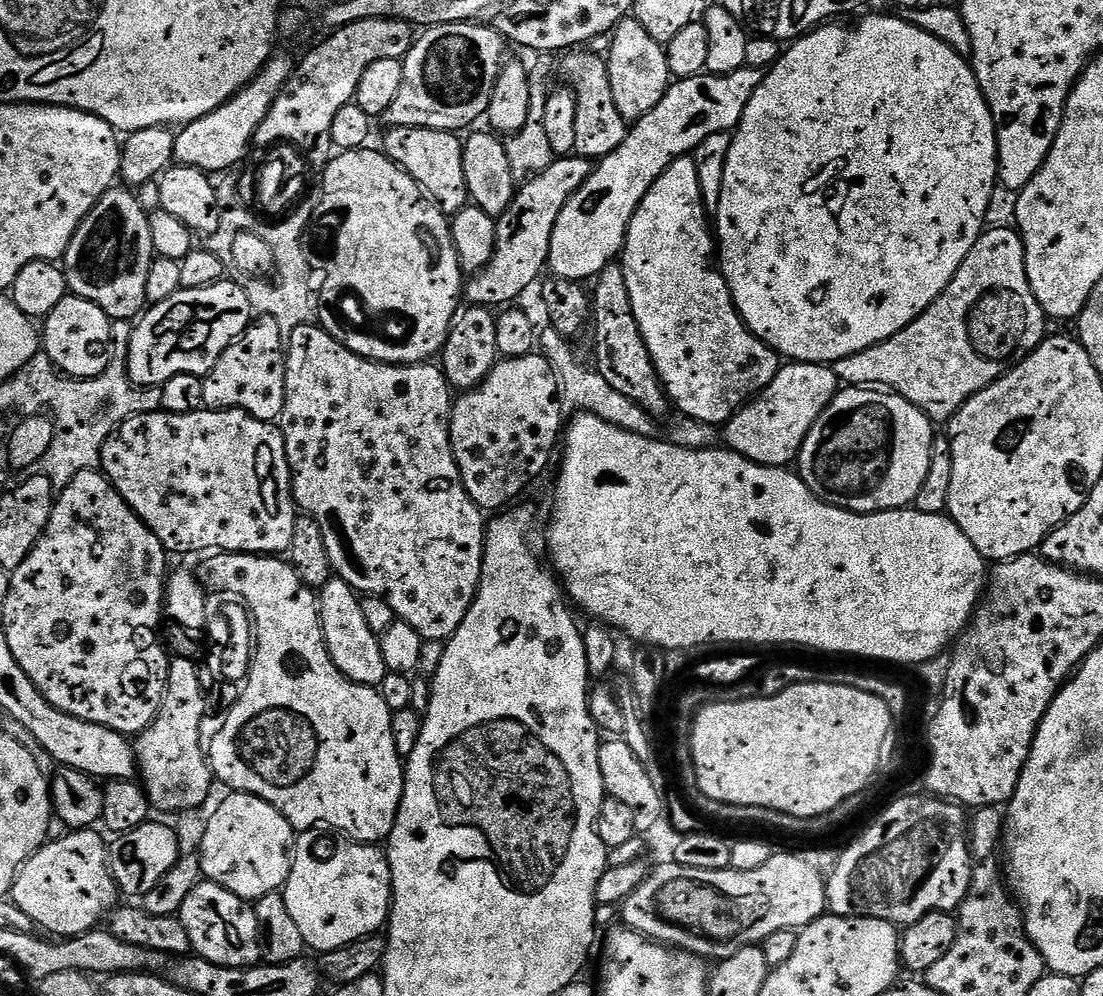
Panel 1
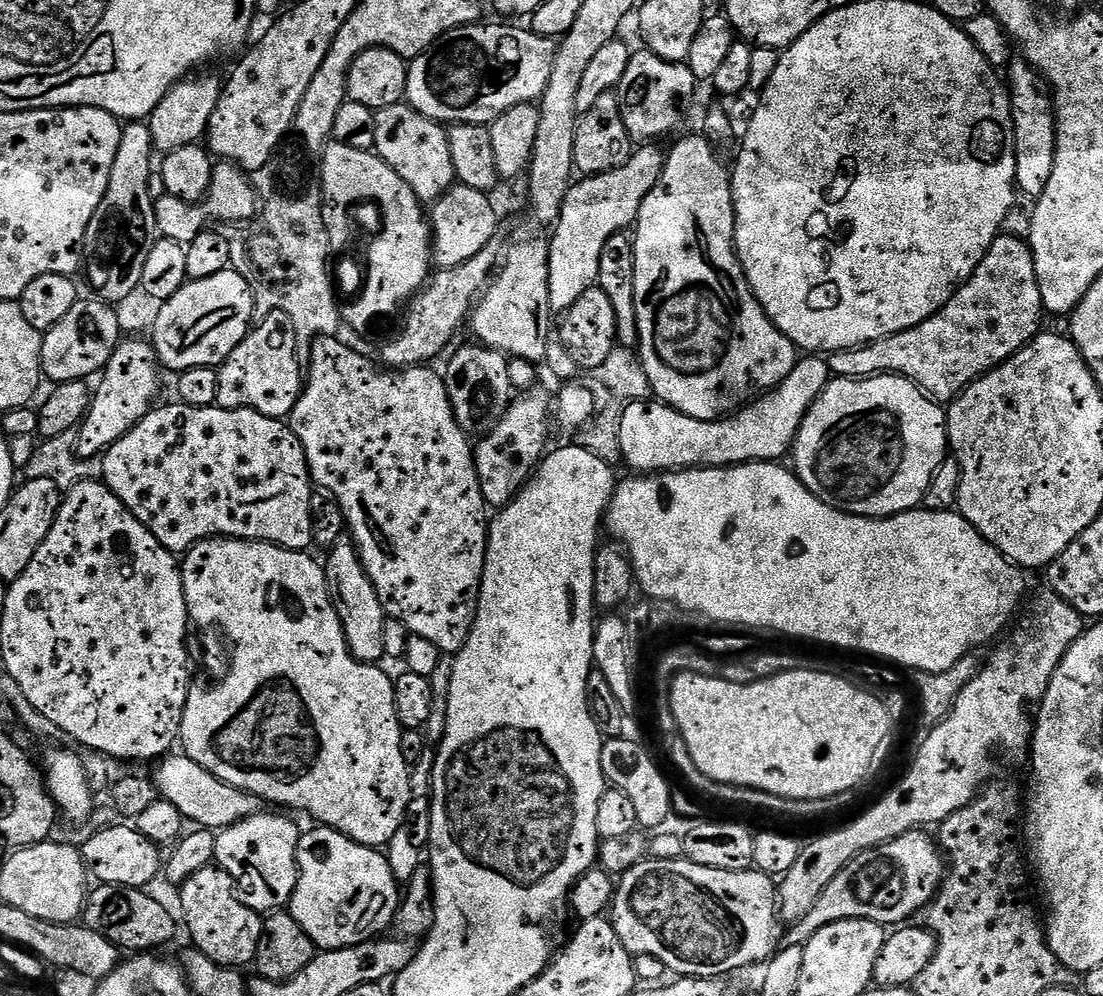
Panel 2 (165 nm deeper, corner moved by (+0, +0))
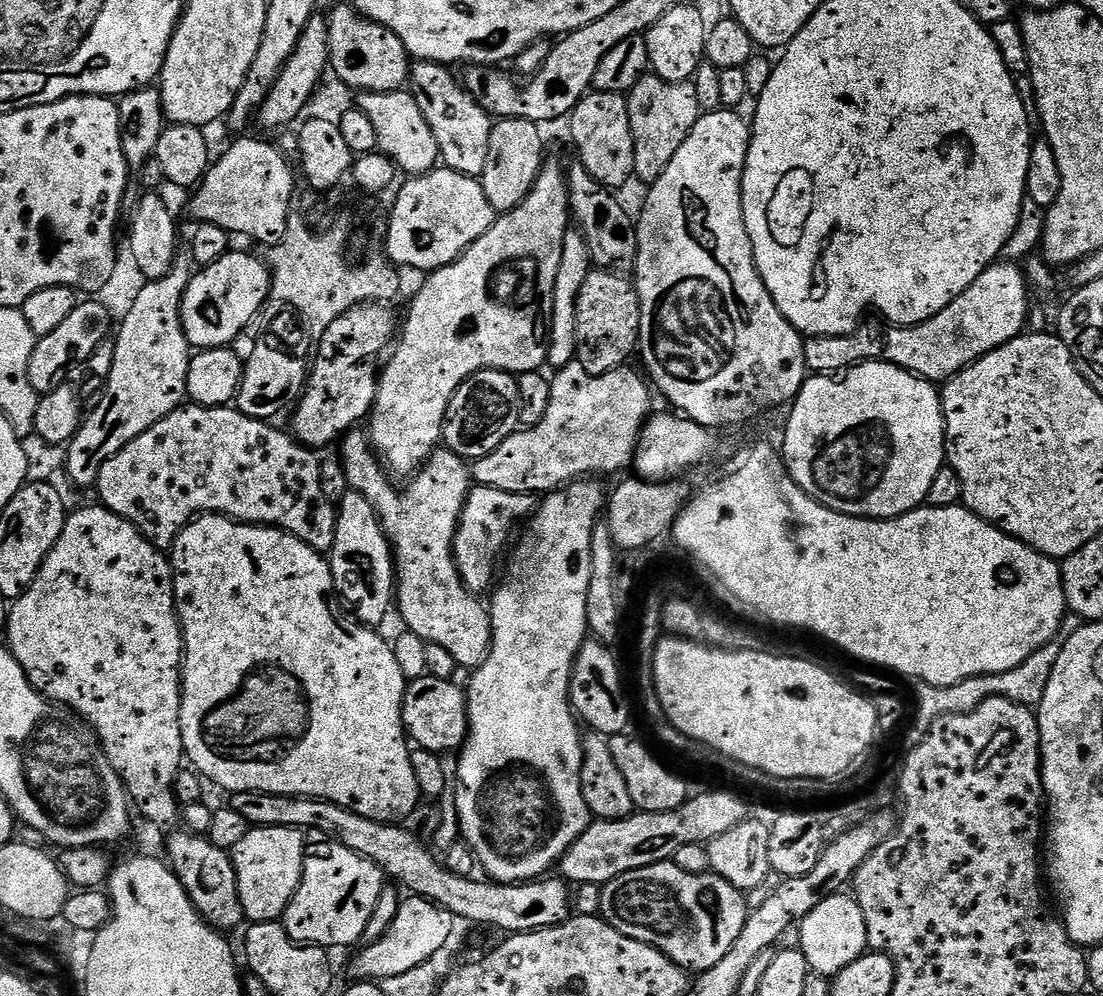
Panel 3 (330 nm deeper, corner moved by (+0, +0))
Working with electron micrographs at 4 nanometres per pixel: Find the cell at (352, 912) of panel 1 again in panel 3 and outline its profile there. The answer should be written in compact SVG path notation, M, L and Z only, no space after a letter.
M339 842L309 843L304 857L304 873L294 898L282 917L284 928L300 944L318 944L325 950L344 948L363 937L374 914L386 877L379 866L354 854Z

